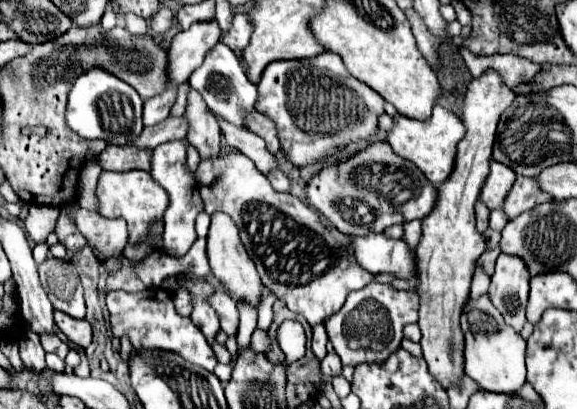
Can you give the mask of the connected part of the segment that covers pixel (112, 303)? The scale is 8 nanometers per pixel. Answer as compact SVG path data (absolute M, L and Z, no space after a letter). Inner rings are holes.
M146 289L142 293L126 293L126 291L112 291L106 295L106 307L110 313L110 327L112 335L122 339L128 335L132 347L136 351L172 351L182 359L204 367L206 371L214 371L216 357L212 347L202 337L202 331L192 323L190 317L182 317L174 309L174 301L168 291L164 289Z

